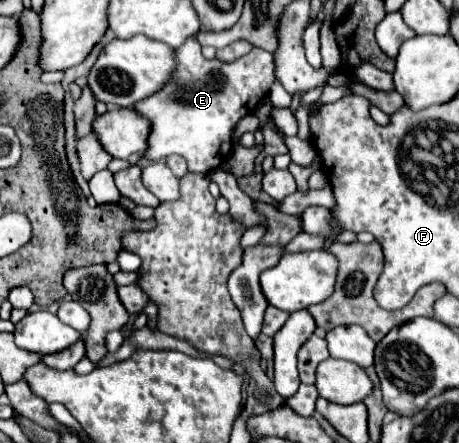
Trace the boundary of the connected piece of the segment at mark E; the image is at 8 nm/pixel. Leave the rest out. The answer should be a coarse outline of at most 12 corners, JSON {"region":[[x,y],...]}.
{"region":[[197,38],[135,112],[145,158],[207,174],[273,82],[273,56],[207,60]]}

